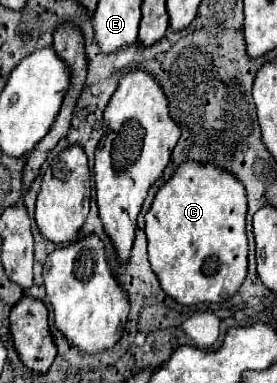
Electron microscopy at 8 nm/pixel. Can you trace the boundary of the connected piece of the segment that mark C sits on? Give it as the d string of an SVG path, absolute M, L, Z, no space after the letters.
M181 163L177 171L157 189L151 209L145 215L145 233L149 239L149 261L159 277L161 289L181 305L219 303L231 297L247 275L247 195L245 187L229 171L221 171L211 163Z

